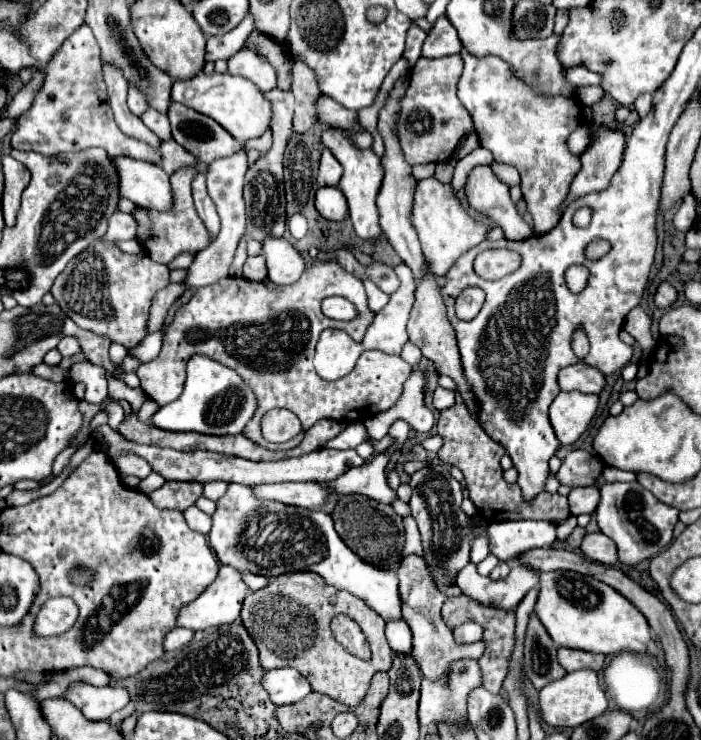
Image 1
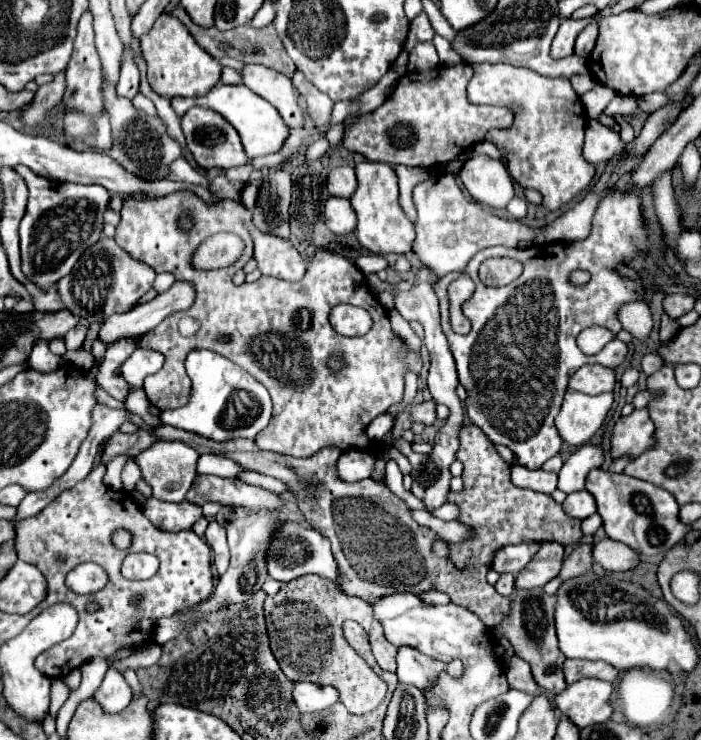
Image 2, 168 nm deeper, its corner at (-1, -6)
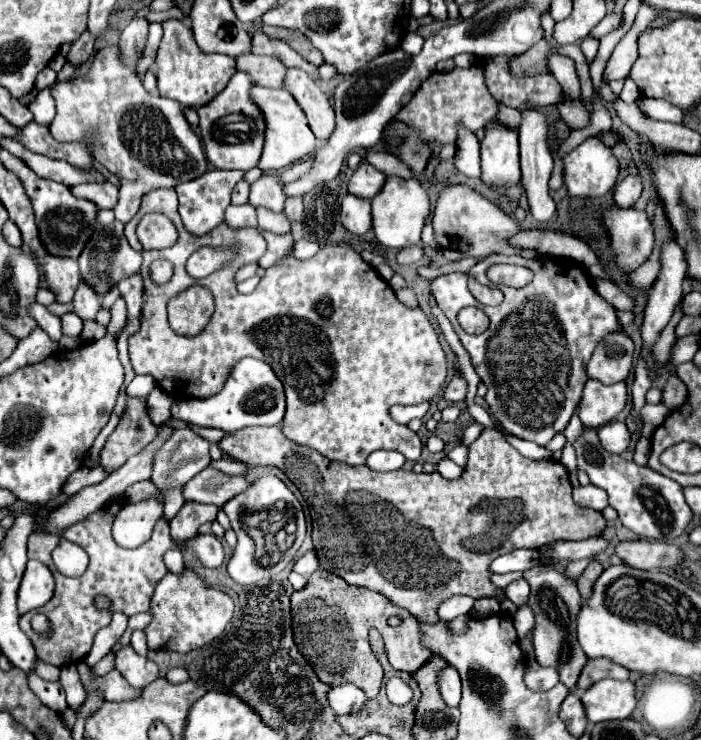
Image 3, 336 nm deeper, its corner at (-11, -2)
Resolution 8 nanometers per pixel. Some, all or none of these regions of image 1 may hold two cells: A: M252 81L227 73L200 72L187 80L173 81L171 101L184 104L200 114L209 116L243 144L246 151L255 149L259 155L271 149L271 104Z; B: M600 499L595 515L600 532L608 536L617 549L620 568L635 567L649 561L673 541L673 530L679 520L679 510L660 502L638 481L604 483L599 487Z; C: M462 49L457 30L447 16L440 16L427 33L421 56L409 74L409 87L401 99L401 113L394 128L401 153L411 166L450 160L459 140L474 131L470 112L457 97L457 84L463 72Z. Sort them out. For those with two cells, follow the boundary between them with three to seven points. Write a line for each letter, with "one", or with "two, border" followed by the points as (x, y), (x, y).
A: two, border (269, 128), (258, 136), (251, 137), (243, 145)
B: one
C: two, border (421, 55), (428, 57), (438, 57), (454, 53), (460, 55)

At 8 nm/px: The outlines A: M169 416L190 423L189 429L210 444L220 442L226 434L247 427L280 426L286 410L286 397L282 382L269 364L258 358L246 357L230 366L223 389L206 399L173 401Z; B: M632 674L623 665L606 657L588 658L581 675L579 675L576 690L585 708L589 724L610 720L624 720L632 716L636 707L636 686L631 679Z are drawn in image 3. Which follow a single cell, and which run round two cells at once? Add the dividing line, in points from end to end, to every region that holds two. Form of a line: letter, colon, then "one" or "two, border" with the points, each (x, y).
A: two, border (190, 424), (211, 427), (226, 433)
B: two, border (630, 679), (621, 680), (611, 677), (599, 679), (580, 693)

